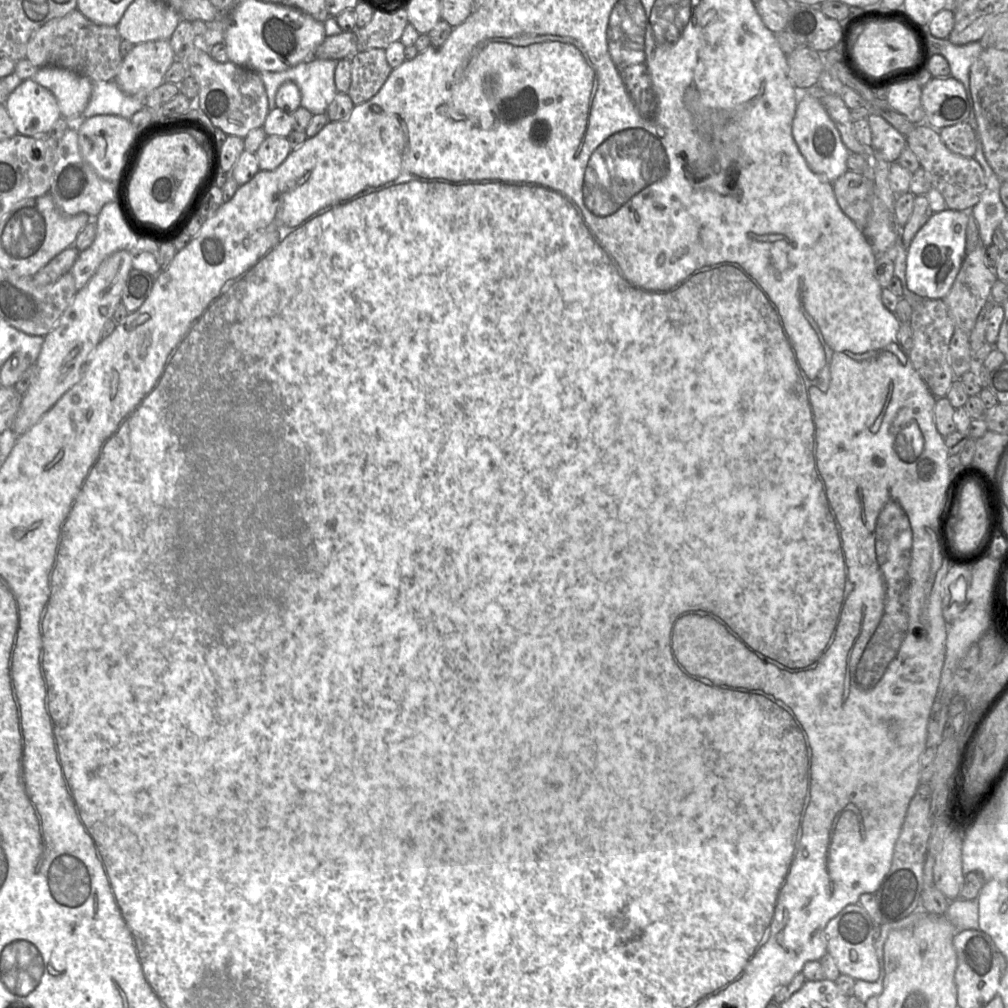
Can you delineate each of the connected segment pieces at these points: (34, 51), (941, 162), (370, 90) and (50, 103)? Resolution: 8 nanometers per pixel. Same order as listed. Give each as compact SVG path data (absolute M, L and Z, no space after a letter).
M76 9L37 30L28 43L26 59L37 67L63 68L87 77L92 82L115 81L123 61L121 41L116 27L94 24Z
M927 123L916 124L907 135L906 144L917 156L921 168L927 173L932 185L943 196L949 209L970 212L981 199L986 187L981 165L974 157L964 157L950 151L941 140L939 131Z
M374 48L354 54L351 57L351 84L347 92L354 105L374 97L391 71L385 49Z
M32 79L23 80L4 105L18 134L24 136L46 135L61 118L54 95Z

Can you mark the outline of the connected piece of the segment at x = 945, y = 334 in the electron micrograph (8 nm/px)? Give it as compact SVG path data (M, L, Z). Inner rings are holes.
M943 299L913 302L910 318L912 348L908 356L914 369L936 398L946 397L955 376L949 363L949 344L955 330L954 321Z

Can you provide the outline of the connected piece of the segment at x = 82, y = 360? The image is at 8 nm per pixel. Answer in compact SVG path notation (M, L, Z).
M127 249L108 256L98 267L88 283L74 296L57 325L44 337L44 342L35 363L36 379L22 395L20 408L12 425L17 437L35 425L57 401L80 379L94 350L102 338L106 322L122 301L122 292L132 269Z

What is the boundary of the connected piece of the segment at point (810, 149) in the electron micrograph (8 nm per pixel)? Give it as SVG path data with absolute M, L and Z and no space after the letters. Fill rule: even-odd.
M799 93L792 120L792 136L808 167L823 179L832 183L848 170L849 151L826 109L815 95Z

